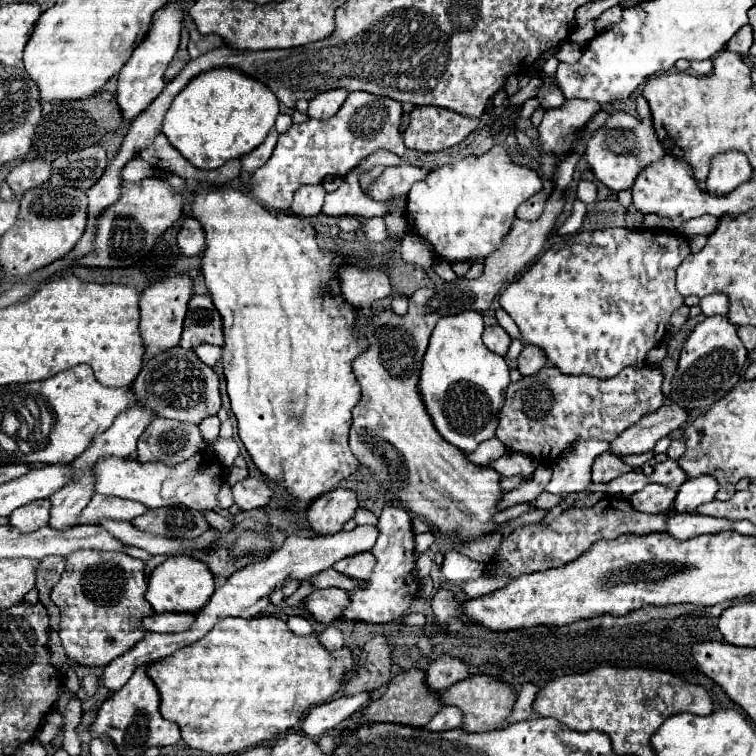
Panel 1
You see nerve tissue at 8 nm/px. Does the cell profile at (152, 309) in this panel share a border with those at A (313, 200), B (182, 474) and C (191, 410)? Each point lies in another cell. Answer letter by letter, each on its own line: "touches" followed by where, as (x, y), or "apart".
A: apart
B: apart
C: touches (161, 352)

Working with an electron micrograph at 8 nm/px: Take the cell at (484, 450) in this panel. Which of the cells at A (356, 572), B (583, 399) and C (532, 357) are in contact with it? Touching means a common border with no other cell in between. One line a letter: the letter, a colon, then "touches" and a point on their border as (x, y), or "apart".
A: apart
B: touches (501, 442)
C: apart

